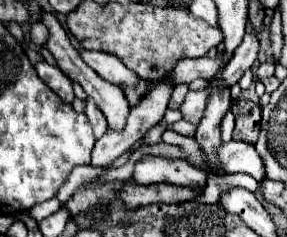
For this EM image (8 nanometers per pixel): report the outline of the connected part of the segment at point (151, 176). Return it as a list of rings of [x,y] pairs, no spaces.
[[[146,155],[136,161],[132,179],[140,185],[152,183],[176,183],[190,187],[206,185],[206,173],[192,167],[190,163],[184,163],[184,159],[166,159],[154,155]]]

